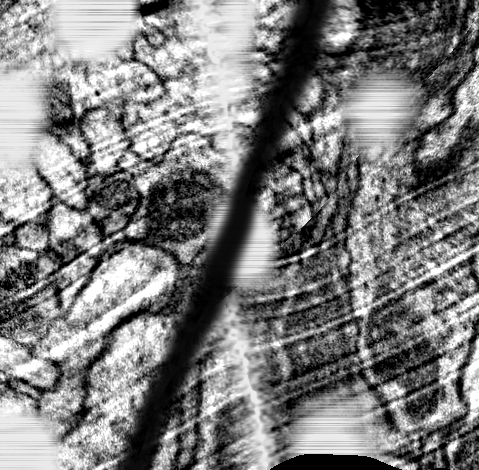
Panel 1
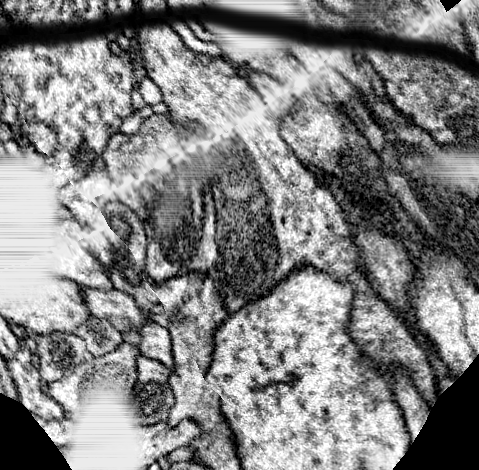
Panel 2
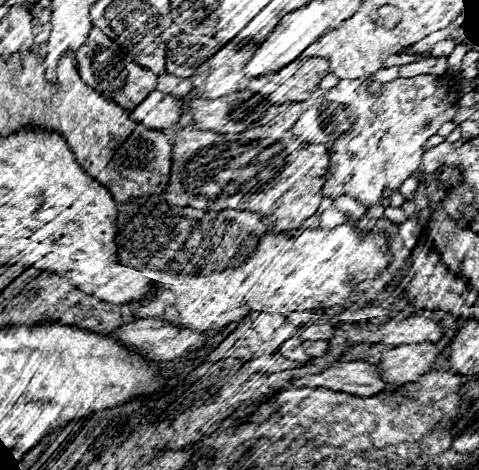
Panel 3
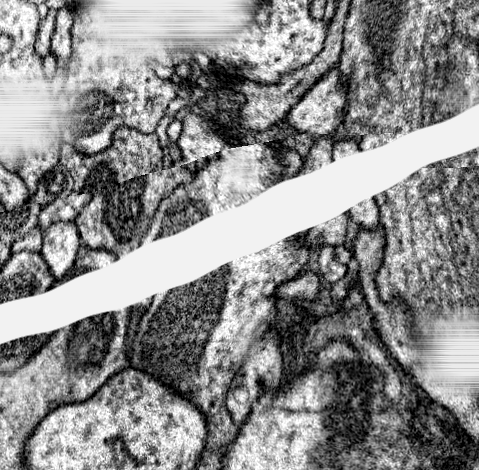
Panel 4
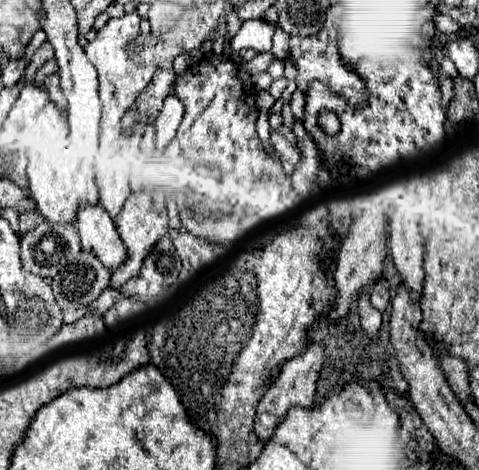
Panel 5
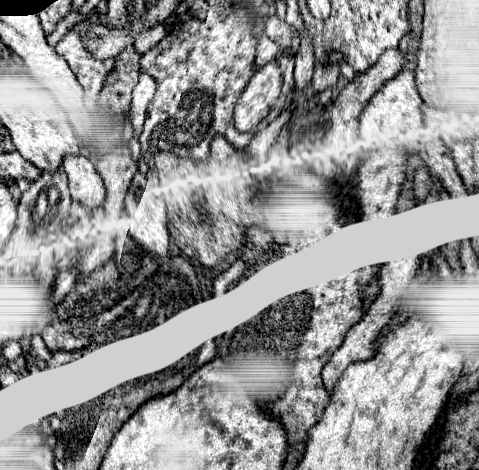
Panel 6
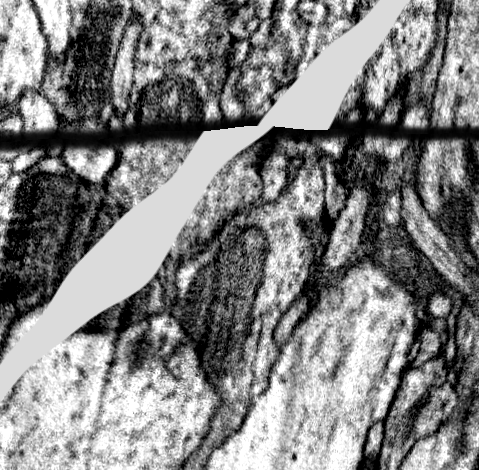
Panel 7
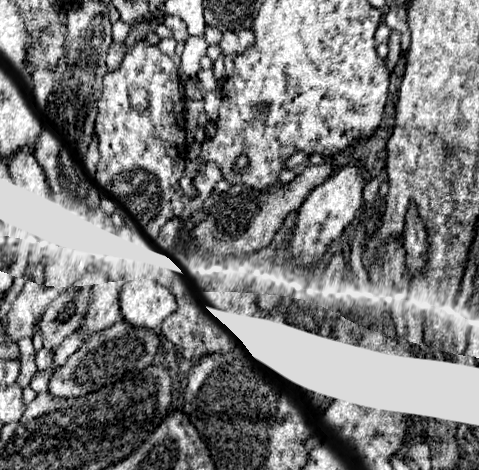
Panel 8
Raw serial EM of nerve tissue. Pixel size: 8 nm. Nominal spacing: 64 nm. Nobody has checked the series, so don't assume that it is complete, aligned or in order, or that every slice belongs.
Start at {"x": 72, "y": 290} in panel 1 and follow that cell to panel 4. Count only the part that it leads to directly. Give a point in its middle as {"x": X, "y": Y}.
{"x": 61, "y": 243}

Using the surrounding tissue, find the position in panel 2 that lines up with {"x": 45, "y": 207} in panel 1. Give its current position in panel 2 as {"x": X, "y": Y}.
{"x": 92, "y": 307}

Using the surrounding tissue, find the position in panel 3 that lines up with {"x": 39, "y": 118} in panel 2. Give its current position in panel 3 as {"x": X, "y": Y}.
{"x": 388, "y": 97}

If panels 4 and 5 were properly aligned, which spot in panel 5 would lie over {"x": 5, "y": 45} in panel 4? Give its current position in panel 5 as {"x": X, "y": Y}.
{"x": 117, "y": 92}

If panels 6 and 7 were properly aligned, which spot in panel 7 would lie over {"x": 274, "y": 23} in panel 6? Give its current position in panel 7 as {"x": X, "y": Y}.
{"x": 257, "y": 22}

